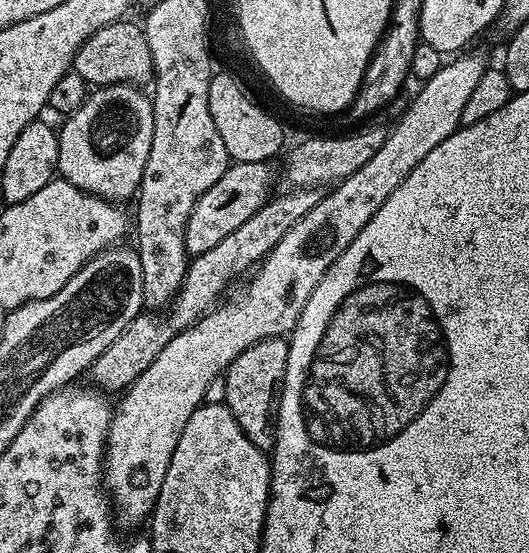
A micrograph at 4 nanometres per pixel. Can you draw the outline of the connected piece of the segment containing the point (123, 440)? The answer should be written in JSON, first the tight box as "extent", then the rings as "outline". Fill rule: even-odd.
{"extent":[102,53,486,528],"outline":[[[460,53],[449,58],[432,77],[424,81],[421,91],[405,109],[404,116],[396,124],[391,124],[386,141],[382,141],[382,149],[378,149],[378,153],[374,153],[374,157],[370,157],[370,161],[366,161],[362,169],[335,184],[329,190],[332,191],[329,195],[328,192],[321,194],[318,205],[314,205],[314,209],[310,209],[310,213],[306,213],[306,217],[302,217],[302,221],[298,221],[298,225],[294,225],[294,229],[290,229],[290,233],[286,233],[286,237],[282,237],[282,241],[274,245],[271,253],[260,260],[251,276],[253,279],[241,291],[233,290],[198,322],[177,333],[170,345],[166,345],[166,349],[162,349],[162,353],[158,353],[158,357],[154,357],[154,361],[146,365],[146,373],[137,377],[127,391],[119,396],[120,407],[118,403],[108,430],[108,444],[104,447],[102,478],[114,508],[115,522],[121,528],[136,527],[143,519],[145,522],[151,516],[158,493],[162,489],[162,481],[166,477],[166,469],[170,469],[170,457],[174,457],[174,445],[178,445],[178,437],[182,437],[182,429],[186,429],[186,421],[190,421],[194,409],[198,409],[204,402],[206,385],[210,385],[214,377],[223,375],[234,357],[250,349],[250,345],[263,339],[287,336],[294,330],[298,317],[302,317],[302,309],[306,309],[306,301],[310,301],[310,293],[314,293],[314,285],[322,281],[326,269],[330,269],[330,265],[334,265],[334,261],[342,257],[350,241],[358,237],[366,221],[370,221],[370,217],[378,213],[382,201],[386,201],[386,197],[390,197],[390,193],[398,189],[410,169],[414,169],[414,165],[418,165],[418,161],[422,161],[422,157],[426,157],[426,153],[430,153],[434,145],[442,145],[442,141],[446,141],[446,137],[453,135],[460,126],[462,108],[486,70],[482,56],[468,54]]]}

